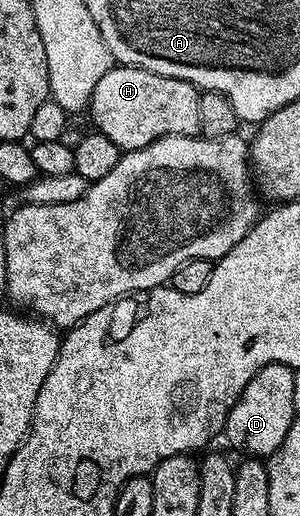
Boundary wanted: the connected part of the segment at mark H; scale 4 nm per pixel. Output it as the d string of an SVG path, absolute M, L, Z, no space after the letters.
M113 65L94 85L90 123L99 134L110 137L121 152L137 151L167 135L196 135L200 130L199 100L200 91L192 83L155 75L141 67Z

